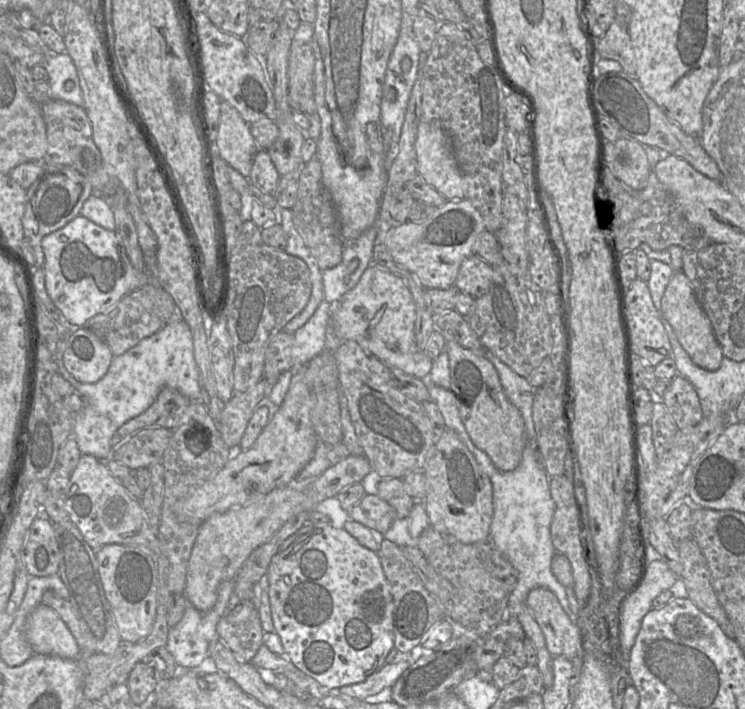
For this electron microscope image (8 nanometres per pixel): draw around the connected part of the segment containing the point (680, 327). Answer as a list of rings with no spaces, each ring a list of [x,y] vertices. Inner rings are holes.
[[[675,271],[667,285],[663,298],[662,310],[673,327],[678,341],[698,366],[716,371],[724,358],[722,349],[715,337],[712,324],[699,303],[690,280],[683,271]]]

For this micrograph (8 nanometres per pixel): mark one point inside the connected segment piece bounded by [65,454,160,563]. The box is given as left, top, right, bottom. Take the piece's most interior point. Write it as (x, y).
(101, 508)

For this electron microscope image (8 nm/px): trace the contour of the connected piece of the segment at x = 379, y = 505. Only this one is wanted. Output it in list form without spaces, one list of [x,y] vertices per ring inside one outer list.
[[[366,494],[347,512],[351,519],[380,534],[386,533],[396,519],[390,504],[377,494]]]

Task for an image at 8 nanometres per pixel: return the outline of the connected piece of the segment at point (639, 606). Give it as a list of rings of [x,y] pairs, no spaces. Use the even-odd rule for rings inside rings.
[[[661,559],[647,561],[642,583],[627,595],[619,612],[619,651],[625,662],[641,628],[644,616],[652,609],[653,600],[669,590],[678,576]]]

